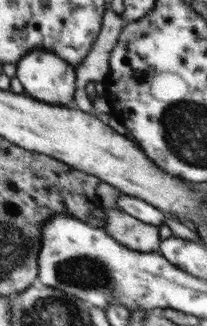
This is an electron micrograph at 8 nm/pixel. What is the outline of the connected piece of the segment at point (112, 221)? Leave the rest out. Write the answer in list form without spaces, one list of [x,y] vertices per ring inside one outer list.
[[[107,208],[104,211],[107,217],[105,230],[113,239],[131,250],[158,252],[161,244],[159,228],[144,224],[117,208]]]

